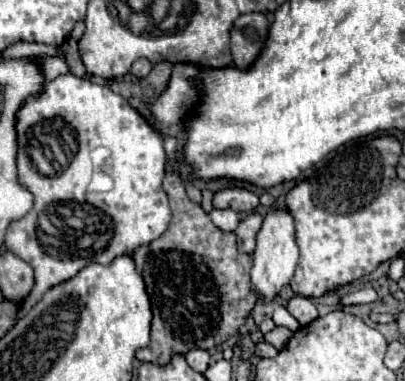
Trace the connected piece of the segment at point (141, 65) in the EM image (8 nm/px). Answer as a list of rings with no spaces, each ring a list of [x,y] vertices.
[[[139,58],[139,60],[133,64],[131,74],[137,76],[137,78],[145,78],[145,76],[151,72],[151,68],[153,68],[153,64],[151,64],[147,58]]]

